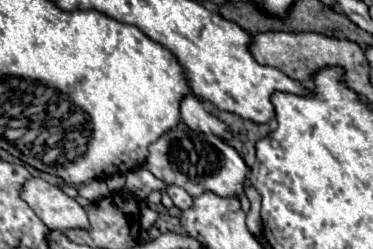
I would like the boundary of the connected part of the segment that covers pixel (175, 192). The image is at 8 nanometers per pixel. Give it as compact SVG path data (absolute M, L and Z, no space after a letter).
M168 186L166 192L172 198L174 206L178 206L180 210L186 210L186 208L192 206L192 196L184 188L180 188L180 186Z

